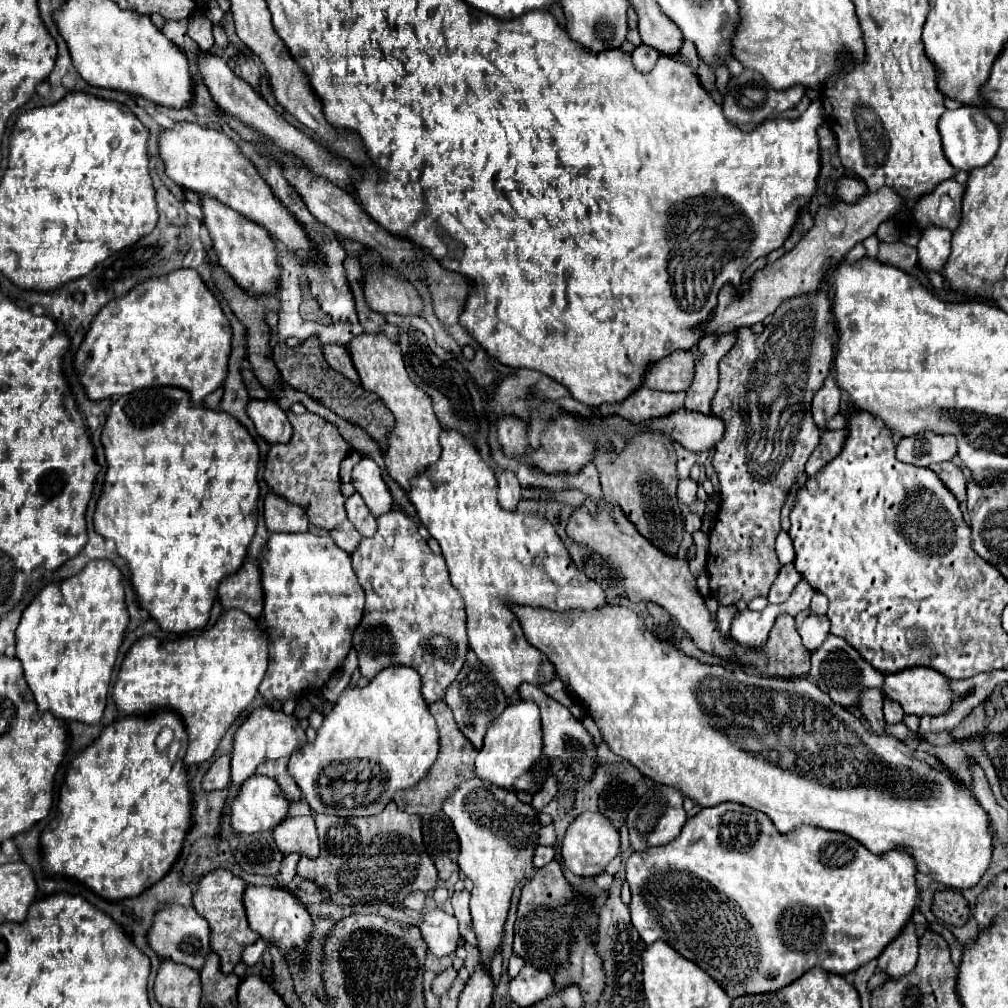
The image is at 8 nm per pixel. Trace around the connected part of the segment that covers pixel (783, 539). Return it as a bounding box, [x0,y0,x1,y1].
[776,531,794,565]

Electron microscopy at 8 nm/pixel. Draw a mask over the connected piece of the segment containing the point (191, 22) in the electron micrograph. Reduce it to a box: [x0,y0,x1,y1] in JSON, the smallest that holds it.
[188,13,214,49]

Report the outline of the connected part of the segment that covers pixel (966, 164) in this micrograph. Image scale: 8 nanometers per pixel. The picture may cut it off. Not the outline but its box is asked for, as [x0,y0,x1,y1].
[938,107,1000,171]

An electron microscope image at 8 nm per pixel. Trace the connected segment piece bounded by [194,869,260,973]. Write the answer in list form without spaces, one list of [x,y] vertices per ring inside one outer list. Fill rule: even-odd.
[[[216,869],[200,879],[198,889],[194,893],[194,909],[198,911],[200,917],[204,917],[208,921],[210,931],[214,931],[210,935],[210,947],[212,947],[212,951],[218,953],[220,969],[224,973],[232,973],[236,963],[240,963],[242,949],[260,937],[252,929],[248,929],[244,903],[242,903],[244,889],[246,889],[246,883],[240,877],[232,875],[226,869]]]

